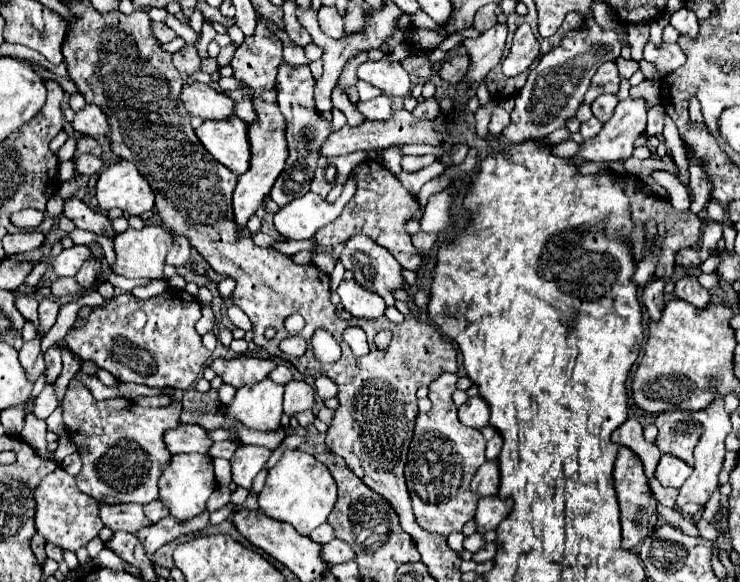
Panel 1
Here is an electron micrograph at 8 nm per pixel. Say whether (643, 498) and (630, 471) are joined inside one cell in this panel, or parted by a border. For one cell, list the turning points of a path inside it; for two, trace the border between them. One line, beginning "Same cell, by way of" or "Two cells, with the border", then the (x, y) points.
Same cell, by way of (641, 499)

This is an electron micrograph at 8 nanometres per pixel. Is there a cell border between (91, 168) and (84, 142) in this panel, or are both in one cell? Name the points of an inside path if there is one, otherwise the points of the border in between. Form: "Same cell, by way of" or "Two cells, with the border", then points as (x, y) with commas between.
Two cells, with the border (75, 158), (79, 158), (84, 154), (101, 156)

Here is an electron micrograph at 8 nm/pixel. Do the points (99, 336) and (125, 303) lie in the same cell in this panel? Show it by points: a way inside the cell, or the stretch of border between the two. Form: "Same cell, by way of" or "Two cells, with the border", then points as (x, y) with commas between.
Same cell, by way of (119, 324)

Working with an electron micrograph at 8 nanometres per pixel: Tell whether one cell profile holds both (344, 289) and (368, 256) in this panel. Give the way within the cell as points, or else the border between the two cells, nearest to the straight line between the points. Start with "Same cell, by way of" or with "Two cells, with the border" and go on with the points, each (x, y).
Two cells, with the border (354, 279), (362, 288), (375, 292), (378, 296), (381, 296), (386, 301), (387, 307)

